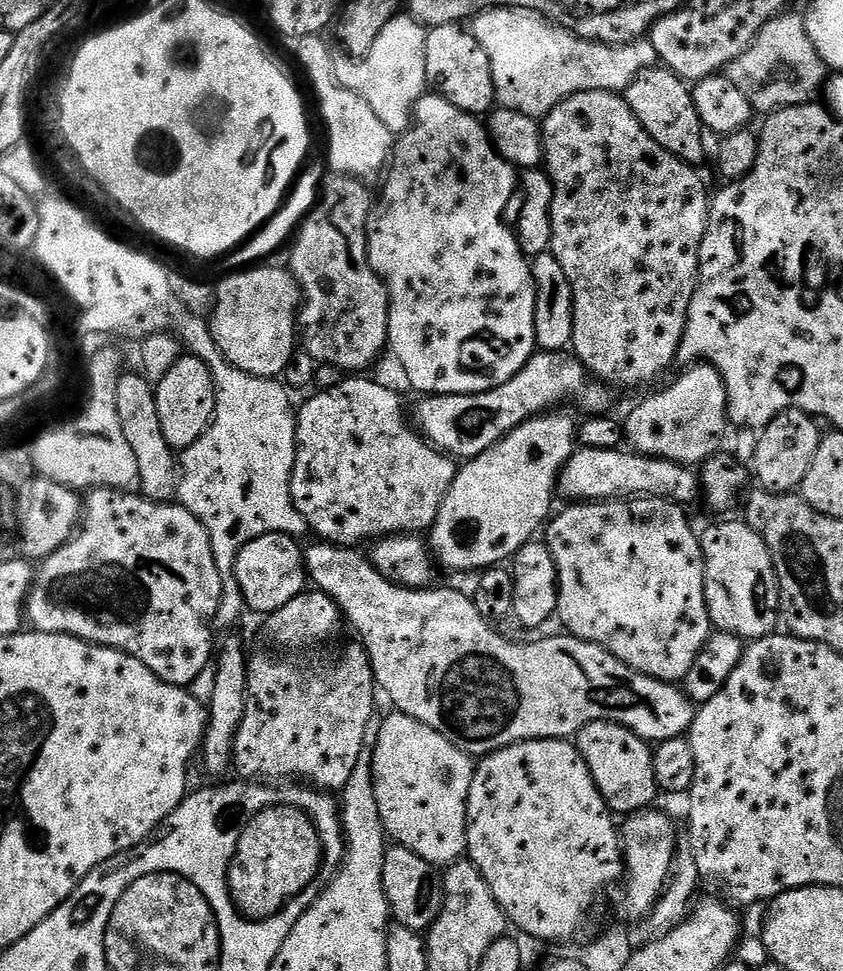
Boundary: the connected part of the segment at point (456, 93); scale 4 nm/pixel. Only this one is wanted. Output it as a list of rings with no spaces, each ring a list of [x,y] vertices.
[[[443,24],[429,31],[426,42],[426,74],[429,85],[462,110],[473,114],[488,114],[496,104],[490,58],[486,58],[486,50],[472,37],[467,27]]]

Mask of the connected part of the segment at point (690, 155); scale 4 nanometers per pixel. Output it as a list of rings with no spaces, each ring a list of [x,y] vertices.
[[[663,66],[642,70],[626,89],[626,99],[638,122],[642,122],[646,134],[650,134],[650,138],[654,138],[662,150],[670,150],[670,154],[682,162],[700,166],[704,160],[706,129],[698,118],[698,110],[694,110],[692,88],[677,72]]]

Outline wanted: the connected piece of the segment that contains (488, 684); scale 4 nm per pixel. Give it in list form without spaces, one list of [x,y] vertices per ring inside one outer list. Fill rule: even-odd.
[[[315,542],[307,545],[304,554],[304,566],[308,579],[319,591],[324,592],[344,613],[345,621],[356,627],[359,639],[368,650],[368,657],[372,663],[372,673],[376,676],[376,683],[386,695],[392,699],[391,707],[397,712],[405,712],[413,716],[418,722],[430,726],[430,730],[438,730],[454,746],[467,752],[473,758],[483,758],[499,748],[508,748],[512,744],[518,744],[521,740],[555,740],[557,738],[572,738],[580,729],[585,728],[592,720],[609,720],[611,724],[620,724],[623,728],[629,728],[635,736],[640,736],[649,742],[659,742],[684,736],[692,726],[692,720],[696,717],[696,708],[688,695],[675,683],[667,680],[655,680],[622,662],[614,654],[610,654],[600,644],[593,644],[591,640],[579,640],[577,636],[561,634],[561,636],[544,636],[541,640],[532,640],[529,644],[519,644],[516,640],[507,640],[500,632],[495,632],[493,625],[482,614],[478,614],[475,599],[471,595],[463,596],[452,588],[401,588],[399,584],[392,584],[376,567],[371,559],[364,556],[359,547],[343,548],[341,544],[331,542]]]

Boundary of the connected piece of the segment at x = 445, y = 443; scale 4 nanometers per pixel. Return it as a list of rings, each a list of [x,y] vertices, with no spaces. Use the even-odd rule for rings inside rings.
[[[537,351],[528,359],[526,366],[522,366],[522,370],[510,378],[510,382],[502,382],[502,386],[497,388],[461,396],[425,395],[421,399],[424,401],[416,408],[416,416],[414,412],[414,420],[429,444],[453,458],[467,462],[497,444],[527,420],[533,420],[560,406],[556,404],[563,400],[573,400],[584,414],[607,413],[607,391],[609,389],[593,378],[575,355],[567,351]]]

